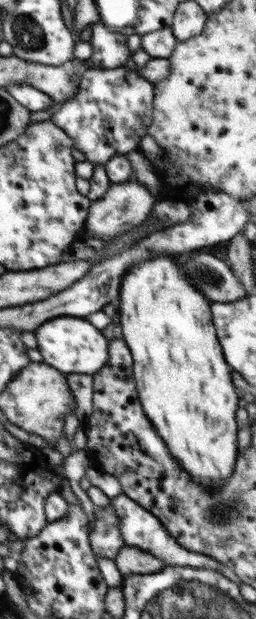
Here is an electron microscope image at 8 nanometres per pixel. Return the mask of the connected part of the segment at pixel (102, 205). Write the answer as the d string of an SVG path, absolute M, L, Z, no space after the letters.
M133 177L123 184L112 183L103 197L91 202L87 219L87 228L93 234L91 237L109 240L113 235L121 235L137 225L142 225L149 219L156 202L156 197Z

